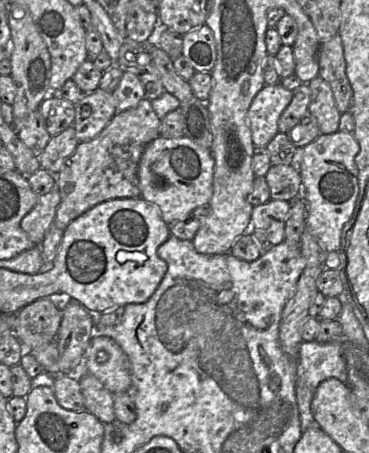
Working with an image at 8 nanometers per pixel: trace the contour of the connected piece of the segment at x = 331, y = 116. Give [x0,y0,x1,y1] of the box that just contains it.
[308,76,341,134]

